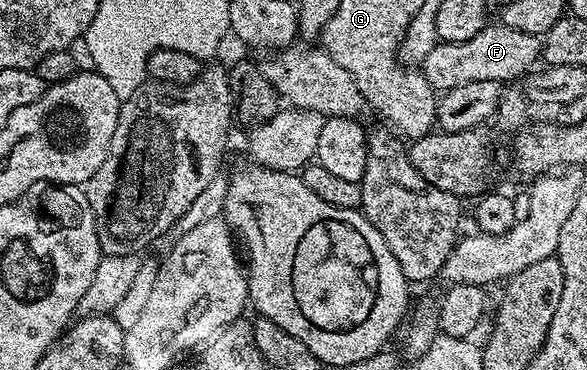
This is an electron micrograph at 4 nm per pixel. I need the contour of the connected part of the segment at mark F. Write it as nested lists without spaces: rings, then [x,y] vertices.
[[[489,24],[482,28],[482,32],[478,32],[478,36],[470,36],[470,40],[440,41],[434,52],[426,56],[422,72],[437,92],[443,92],[450,88],[458,88],[458,84],[470,84],[470,80],[494,80],[508,84],[511,78],[519,79],[527,75],[541,58],[542,42],[537,35],[518,32],[518,28],[510,28],[503,24]]]

